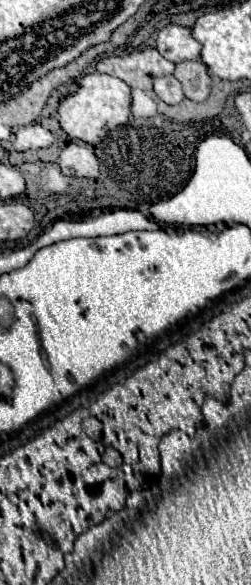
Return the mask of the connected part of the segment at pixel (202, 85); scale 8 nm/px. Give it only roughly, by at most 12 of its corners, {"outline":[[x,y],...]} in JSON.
{"outline":[[203,61],[177,63],[173,73],[191,101],[205,101],[211,75]]}

